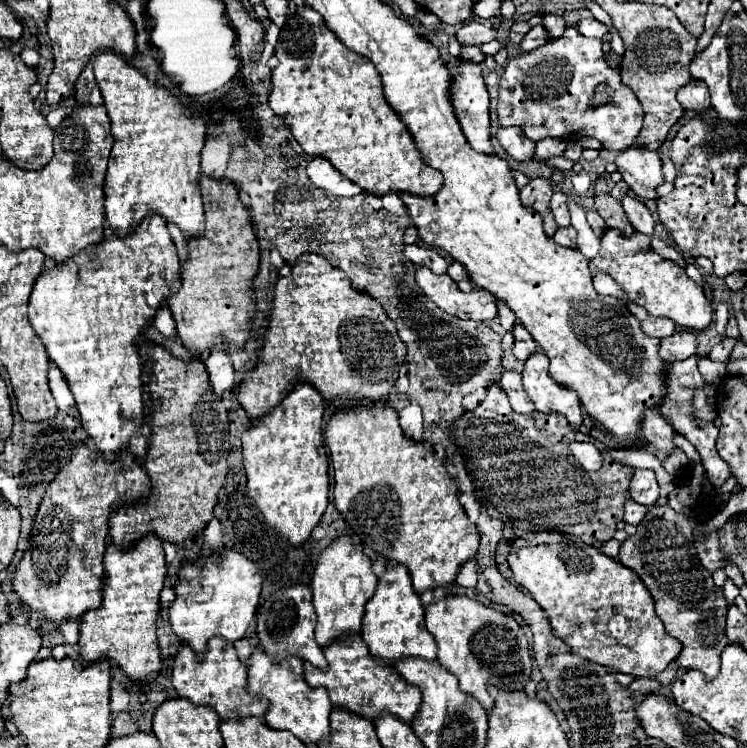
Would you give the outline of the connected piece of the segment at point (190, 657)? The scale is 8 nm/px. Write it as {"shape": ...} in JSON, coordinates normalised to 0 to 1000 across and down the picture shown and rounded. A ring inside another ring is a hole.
{"shape":[[[288,850],[288,856],[282,856],[277,864],[277,877],[272,882],[261,882],[261,872],[242,864],[234,877],[229,909],[242,933],[250,933],[264,944],[282,944],[296,957],[296,963],[301,963],[304,955],[315,955],[315,963],[325,963],[331,957],[352,960],[360,947],[357,936],[341,936],[331,928],[331,893],[320,885],[312,861],[293,856],[293,850]]]}

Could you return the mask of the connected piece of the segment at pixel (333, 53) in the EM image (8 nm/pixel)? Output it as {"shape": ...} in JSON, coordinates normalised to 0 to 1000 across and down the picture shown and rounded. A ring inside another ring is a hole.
{"shape":[[[406,5],[395,19],[390,19],[376,37],[368,75],[373,86],[363,99],[365,118],[360,126],[360,142],[371,155],[382,160],[408,206],[435,209],[462,238],[505,262],[521,254],[550,257],[558,262],[580,262],[593,249],[590,230],[569,219],[566,206],[558,198],[550,176],[539,166],[537,155],[515,134],[507,96],[491,78],[459,61],[448,43],[438,37],[427,16]]]}

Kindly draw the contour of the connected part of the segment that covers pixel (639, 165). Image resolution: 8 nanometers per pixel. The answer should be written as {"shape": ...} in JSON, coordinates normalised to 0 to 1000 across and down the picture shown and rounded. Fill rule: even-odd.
{"shape":[[[839,198],[823,211],[834,241],[855,265],[880,265],[877,251],[888,246],[885,211],[863,198]]]}

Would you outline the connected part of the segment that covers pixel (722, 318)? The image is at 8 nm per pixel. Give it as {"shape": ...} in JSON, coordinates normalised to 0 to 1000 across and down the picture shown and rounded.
{"shape":[[[963,404],[960,414],[957,414],[957,439],[965,449],[971,449],[971,433],[976,428],[976,406],[973,404]]]}

